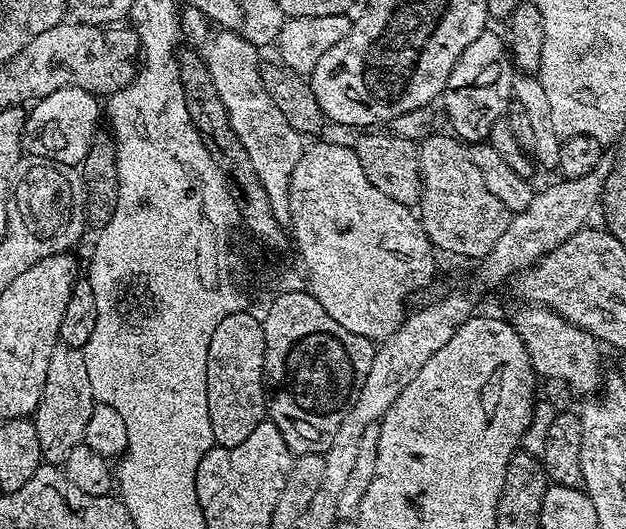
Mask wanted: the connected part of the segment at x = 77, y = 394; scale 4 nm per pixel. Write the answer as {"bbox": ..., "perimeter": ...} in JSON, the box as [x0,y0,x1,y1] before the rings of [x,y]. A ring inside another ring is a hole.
{"bbox":[32,342,94,464],"perimeter":[[[57,342],[50,357],[50,365],[46,369],[46,385],[42,389],[40,403],[32,416],[35,428],[38,430],[41,458],[47,464],[61,464],[68,458],[73,448],[83,442],[86,422],[89,421],[94,407],[83,350]]]}

